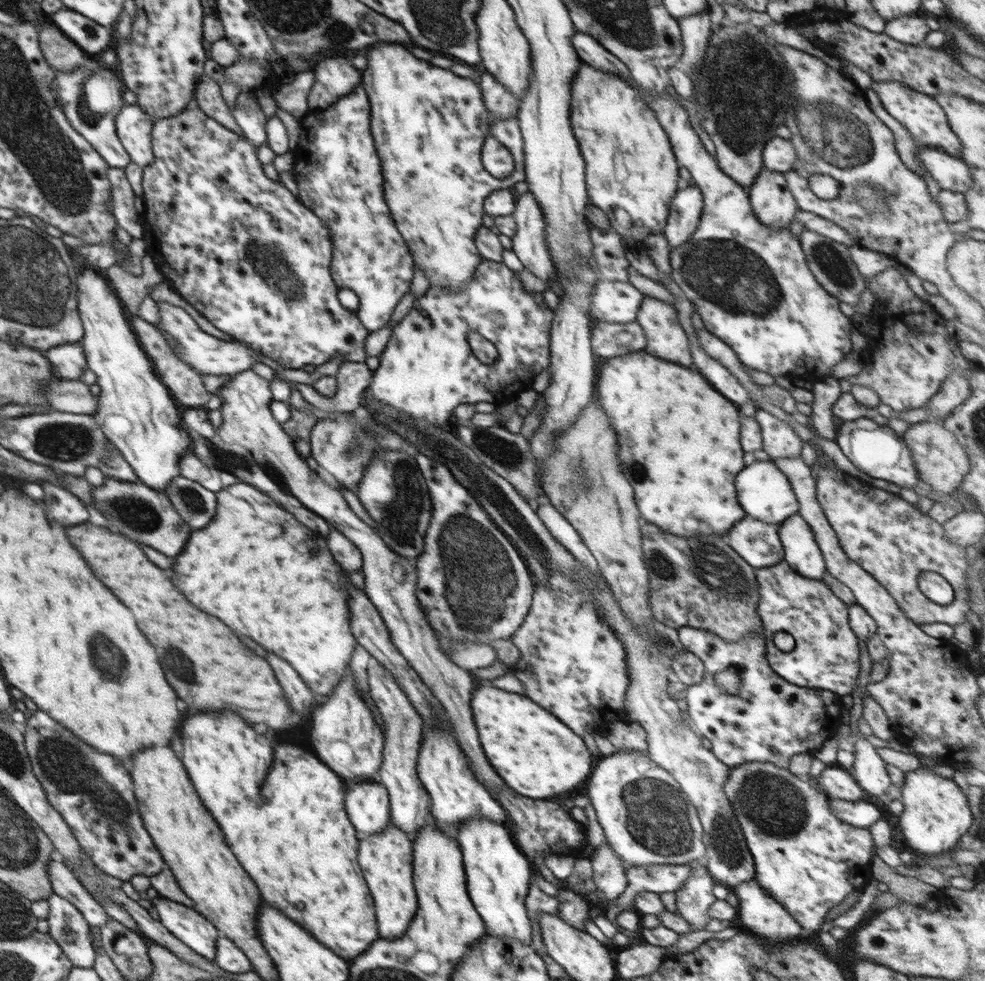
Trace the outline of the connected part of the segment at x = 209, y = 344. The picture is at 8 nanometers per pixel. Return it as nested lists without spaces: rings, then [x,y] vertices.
[[[170,303],[161,305],[159,315],[160,320],[157,324],[157,329],[164,335],[170,349],[200,374],[235,375],[243,370],[252,368],[257,363],[254,355],[261,354],[260,351],[248,347],[243,342],[221,340],[202,331],[196,321],[188,315],[188,312],[176,305]]]

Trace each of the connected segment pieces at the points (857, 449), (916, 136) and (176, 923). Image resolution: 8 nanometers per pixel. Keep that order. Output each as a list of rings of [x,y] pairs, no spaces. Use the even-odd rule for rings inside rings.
[[[868,417],[845,421],[834,440],[852,464],[868,476],[888,480],[904,488],[912,489],[914,485],[922,485],[908,445],[888,425],[878,425]]]
[[[873,81],[870,89],[876,92],[888,114],[894,117],[910,133],[912,142],[918,150],[937,149],[949,156],[961,159],[962,144],[958,136],[952,132],[944,110],[936,103],[933,97],[916,92],[916,90],[896,82]]]
[[[158,896],[151,900],[159,921],[186,946],[205,959],[214,960],[219,930],[196,909]]]

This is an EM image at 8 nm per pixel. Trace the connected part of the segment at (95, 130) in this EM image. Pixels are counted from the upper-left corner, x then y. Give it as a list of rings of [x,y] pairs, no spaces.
[[[76,68],[74,72],[56,72],[56,78],[52,86],[56,88],[56,96],[58,96],[58,104],[62,106],[64,110],[64,118],[70,122],[72,128],[75,128],[78,132],[94,149],[96,152],[109,164],[112,168],[124,169],[131,160],[129,154],[124,149],[124,146],[120,143],[117,136],[116,128],[116,114],[117,110],[106,113],[93,113],[85,103],[82,85],[82,72],[84,68]]]

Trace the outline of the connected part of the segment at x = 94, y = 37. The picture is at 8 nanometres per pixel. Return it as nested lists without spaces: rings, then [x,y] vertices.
[[[60,10],[54,16],[50,16],[56,26],[82,50],[90,54],[98,54],[102,50],[110,48],[112,36],[108,27],[102,26],[79,12],[72,10]]]

